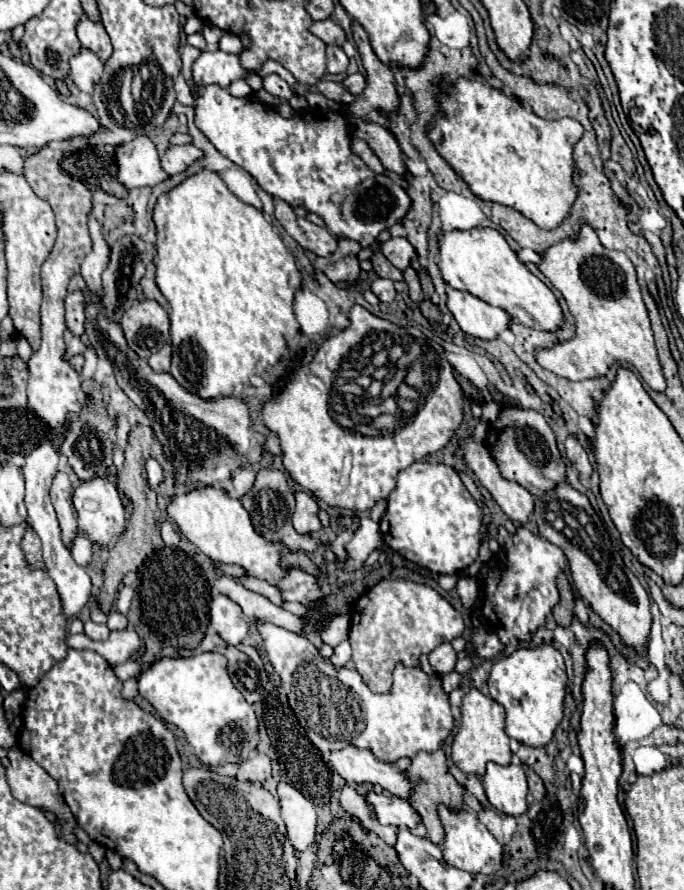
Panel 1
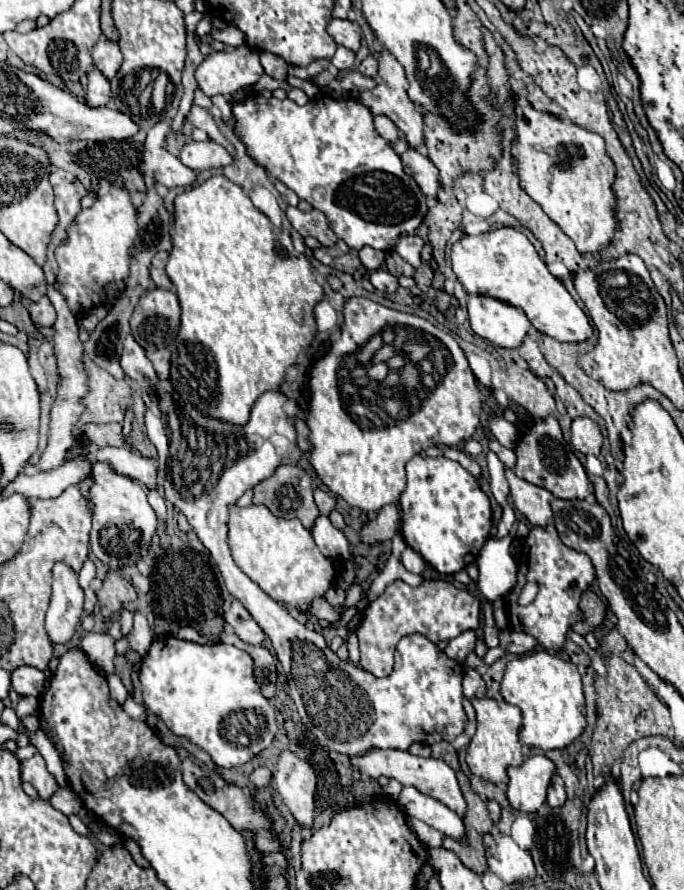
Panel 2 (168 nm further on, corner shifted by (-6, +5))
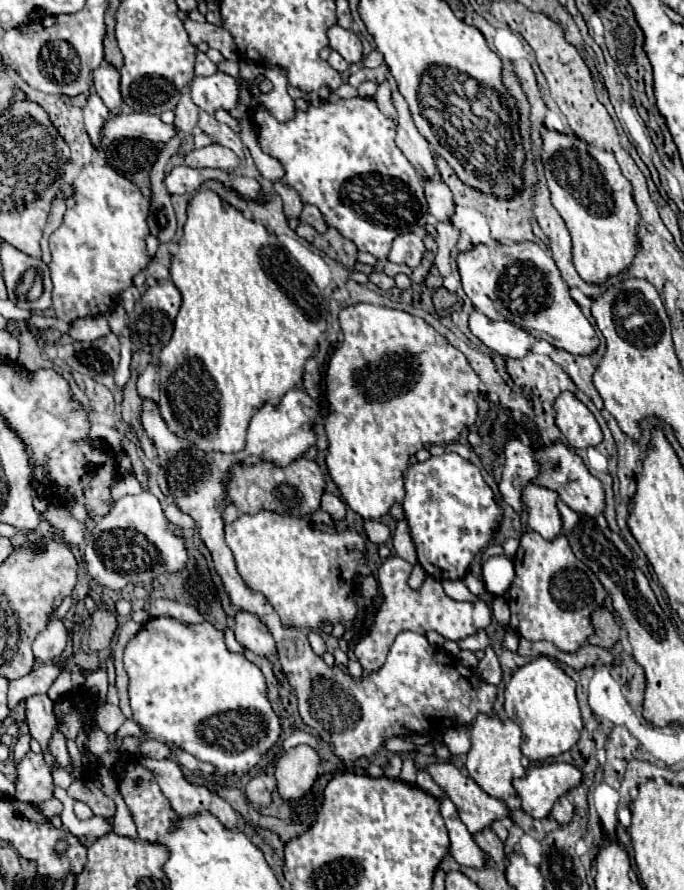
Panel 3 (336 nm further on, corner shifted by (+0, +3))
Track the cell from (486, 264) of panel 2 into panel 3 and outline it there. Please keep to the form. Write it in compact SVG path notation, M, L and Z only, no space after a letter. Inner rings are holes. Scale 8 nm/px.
M532 241L512 245L474 245L456 257L462 287L472 305L490 319L504 319L512 325L546 339L574 355L590 355L598 347L598 337L590 321L570 297L552 257Z

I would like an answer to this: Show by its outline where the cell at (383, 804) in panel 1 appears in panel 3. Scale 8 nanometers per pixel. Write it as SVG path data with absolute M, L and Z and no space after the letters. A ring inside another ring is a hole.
M436 797L436 799L438 799L440 815L444 817L444 823L446 823L446 829L448 829L448 835L450 835L450 853L452 853L452 857L460 865L466 865L466 867L478 867L478 869L484 867L486 855L474 843L474 839L468 833L466 825L460 821L454 803L448 797Z

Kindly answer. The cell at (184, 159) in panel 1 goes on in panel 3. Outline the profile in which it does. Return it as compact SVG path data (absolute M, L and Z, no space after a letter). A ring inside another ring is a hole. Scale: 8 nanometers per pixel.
M208 145L202 149L192 149L186 157L184 163L188 167L212 167L212 169L222 169L222 171L230 171L238 167L238 157L234 155L234 151L222 147L222 145Z

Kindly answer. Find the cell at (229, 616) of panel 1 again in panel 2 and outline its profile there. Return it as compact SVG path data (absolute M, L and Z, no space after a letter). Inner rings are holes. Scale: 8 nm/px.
M232 601L230 609L224 613L224 621L228 625L232 625L234 631L236 631L236 635L242 641L250 643L250 645L262 645L262 641L266 639L266 635L260 629L260 625L252 619L252 615L238 601Z

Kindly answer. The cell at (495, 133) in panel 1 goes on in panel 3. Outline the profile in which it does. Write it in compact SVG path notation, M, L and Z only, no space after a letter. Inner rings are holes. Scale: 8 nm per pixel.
M542 129L540 135L550 201L568 227L576 271L584 281L600 283L620 273L634 259L638 209L632 199L632 185L620 173L612 153L552 129Z

